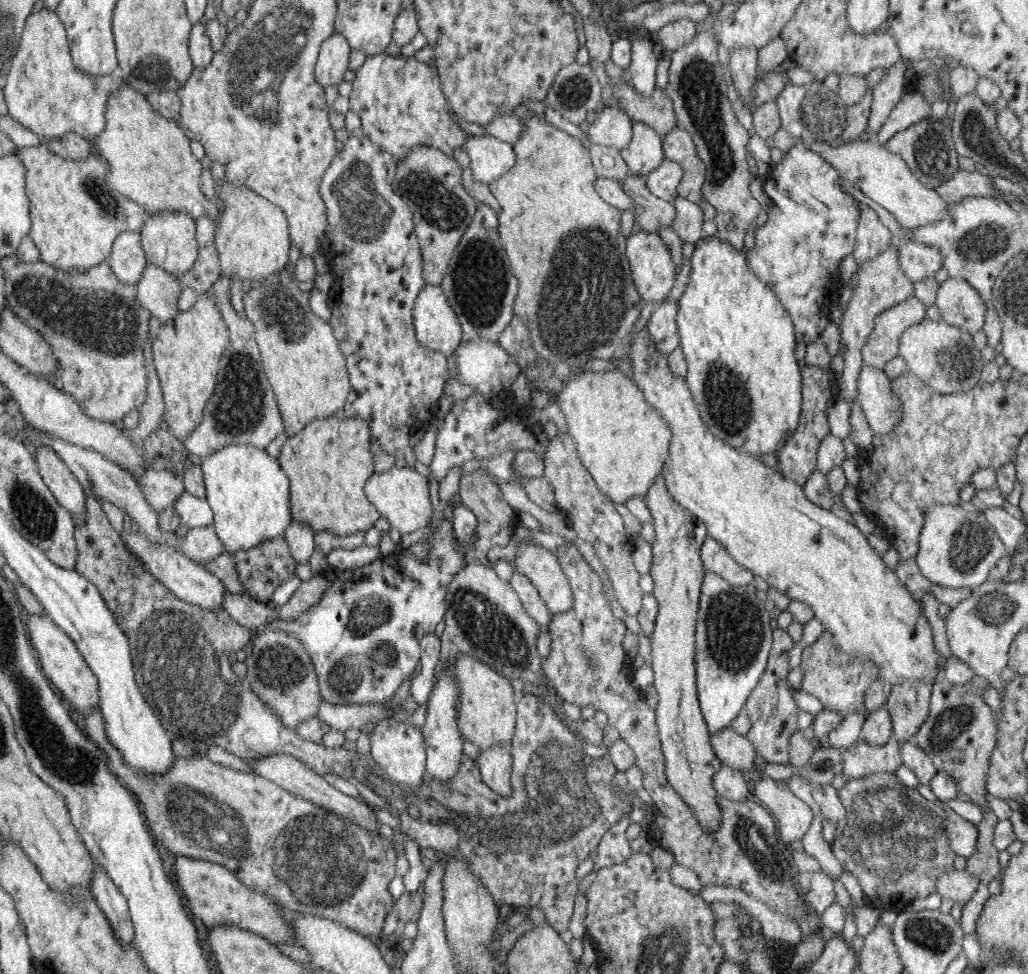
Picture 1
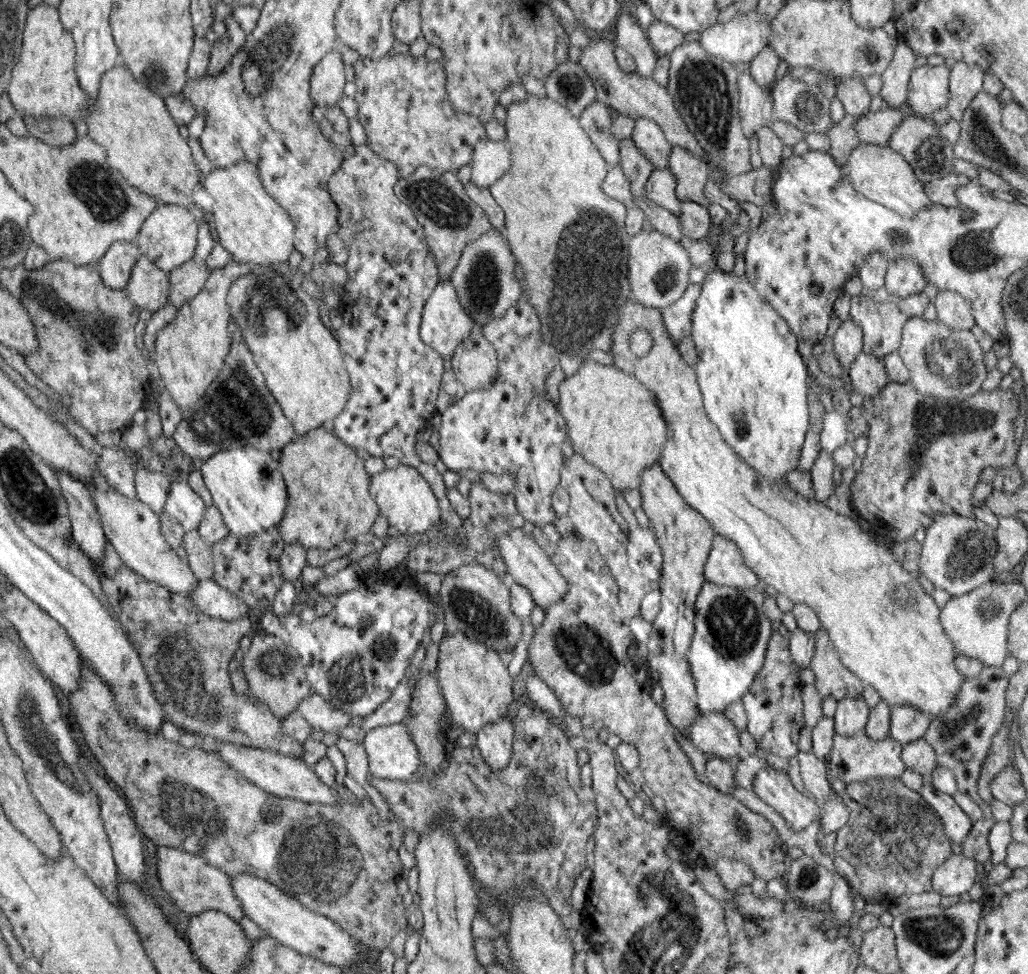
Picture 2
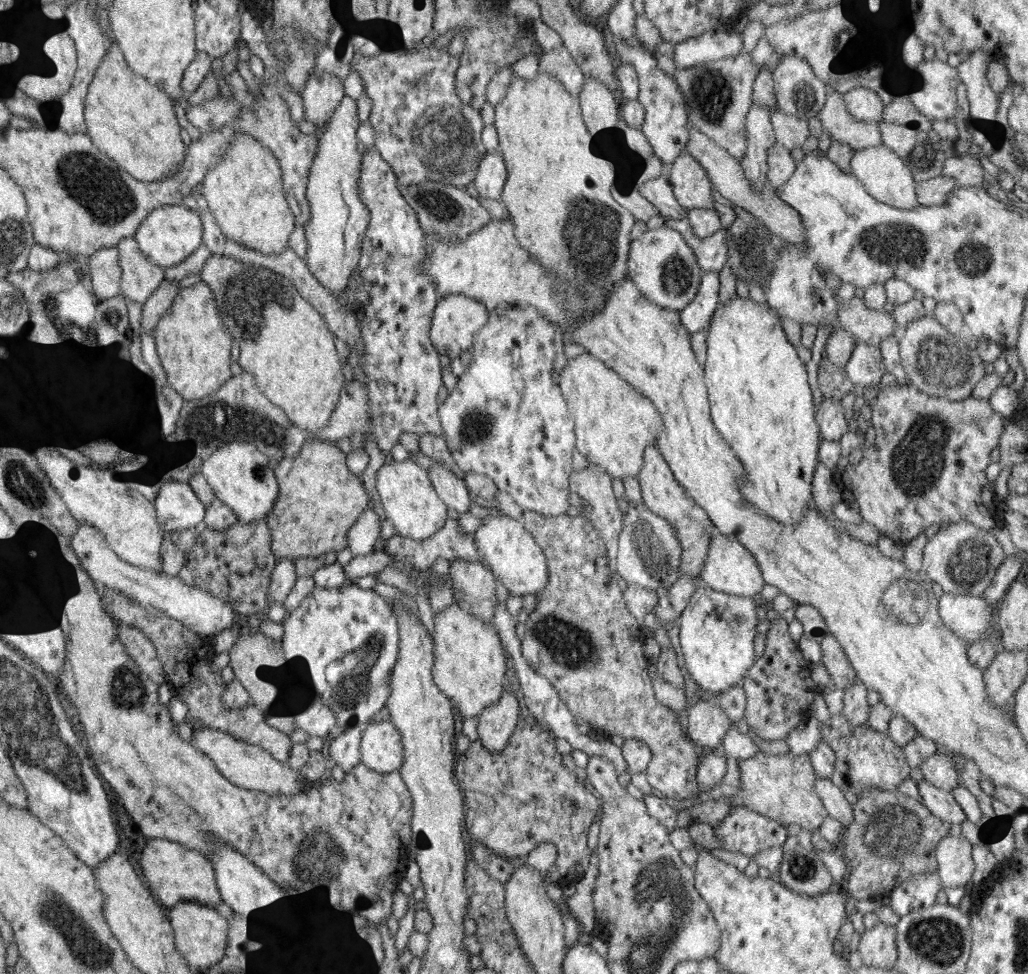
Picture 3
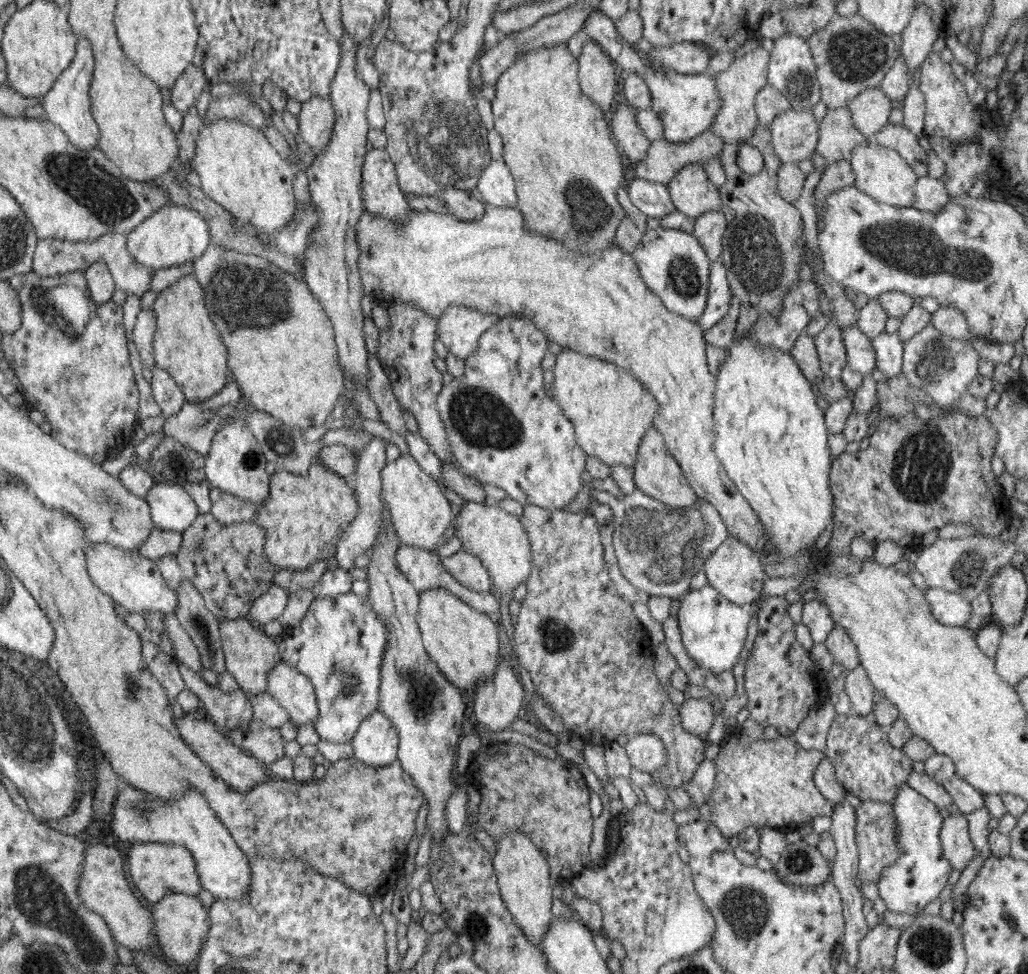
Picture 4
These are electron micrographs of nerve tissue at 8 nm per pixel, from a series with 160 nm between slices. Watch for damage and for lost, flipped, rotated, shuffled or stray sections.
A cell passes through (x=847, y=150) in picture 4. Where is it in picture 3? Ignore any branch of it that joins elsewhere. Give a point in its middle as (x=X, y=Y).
(x=834, y=120)

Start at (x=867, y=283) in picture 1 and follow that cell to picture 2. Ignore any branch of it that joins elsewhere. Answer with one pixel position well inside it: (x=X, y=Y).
(x=847, y=339)

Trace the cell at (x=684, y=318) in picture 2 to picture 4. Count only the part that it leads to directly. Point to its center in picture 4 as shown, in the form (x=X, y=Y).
(x=719, y=294)

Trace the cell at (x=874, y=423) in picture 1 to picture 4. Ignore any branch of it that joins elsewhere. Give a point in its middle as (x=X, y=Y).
(x=860, y=354)

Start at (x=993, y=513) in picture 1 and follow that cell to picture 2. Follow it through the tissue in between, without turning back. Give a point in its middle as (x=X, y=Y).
(x=1012, y=546)

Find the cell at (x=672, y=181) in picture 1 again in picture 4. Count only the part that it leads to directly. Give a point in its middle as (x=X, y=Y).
(x=651, y=198)

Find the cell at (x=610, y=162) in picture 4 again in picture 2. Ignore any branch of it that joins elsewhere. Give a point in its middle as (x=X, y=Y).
(x=569, y=240)

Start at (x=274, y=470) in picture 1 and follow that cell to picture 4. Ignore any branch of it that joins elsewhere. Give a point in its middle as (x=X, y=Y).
(x=235, y=465)

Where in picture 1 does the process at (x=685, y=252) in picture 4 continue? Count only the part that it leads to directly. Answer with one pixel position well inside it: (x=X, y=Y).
(x=652, y=269)

